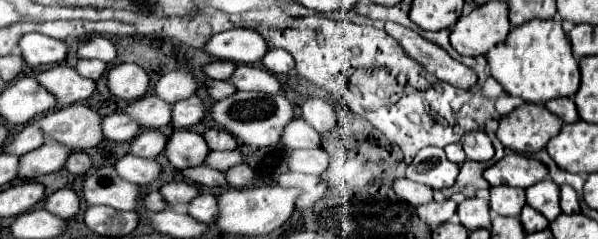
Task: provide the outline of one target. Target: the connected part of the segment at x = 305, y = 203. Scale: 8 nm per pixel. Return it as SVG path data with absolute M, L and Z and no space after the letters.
M288 171L284 175L278 177L278 185L282 187L296 187L302 191L302 195L296 201L298 209L308 209L312 207L316 201L320 201L322 197L326 197L326 181L322 177L316 175L304 175L304 173L294 173Z

